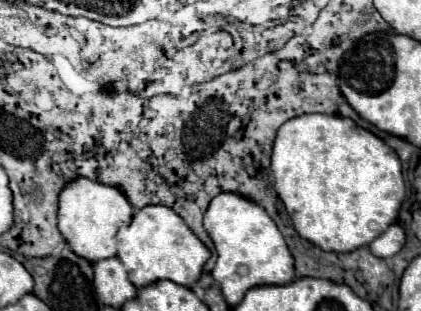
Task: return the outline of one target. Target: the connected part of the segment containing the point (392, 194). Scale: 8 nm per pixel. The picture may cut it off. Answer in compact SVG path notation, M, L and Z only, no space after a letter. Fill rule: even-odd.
M303 114L287 120L275 138L271 154L275 192L283 200L295 230L301 238L317 244L325 252L353 252L373 242L389 224L397 220L405 198L401 162L381 138L359 128L353 120L337 114Z

